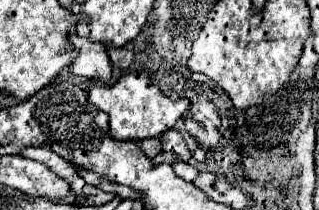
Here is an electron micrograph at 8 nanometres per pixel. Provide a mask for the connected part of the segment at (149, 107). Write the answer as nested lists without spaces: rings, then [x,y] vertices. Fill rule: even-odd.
[[[143,71],[123,75],[111,87],[97,87],[97,85],[91,87],[89,101],[109,115],[113,139],[131,139],[131,141],[159,137],[161,133],[169,131],[175,125],[175,121],[189,109],[189,99],[173,101],[173,99],[165,97],[159,91],[159,87],[151,83],[149,73],[143,73]]]

